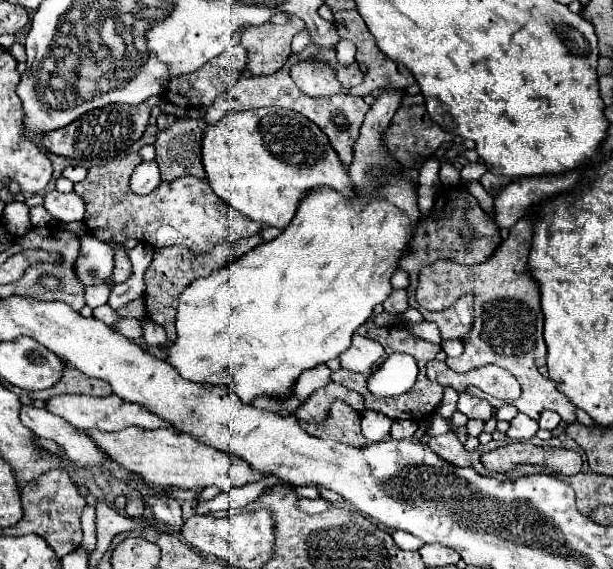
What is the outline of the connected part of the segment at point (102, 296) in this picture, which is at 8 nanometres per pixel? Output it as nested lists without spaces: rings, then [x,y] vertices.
[[[101,284],[101,286],[87,286],[85,288],[85,300],[91,308],[97,308],[101,304],[107,304],[109,298],[109,286]]]

